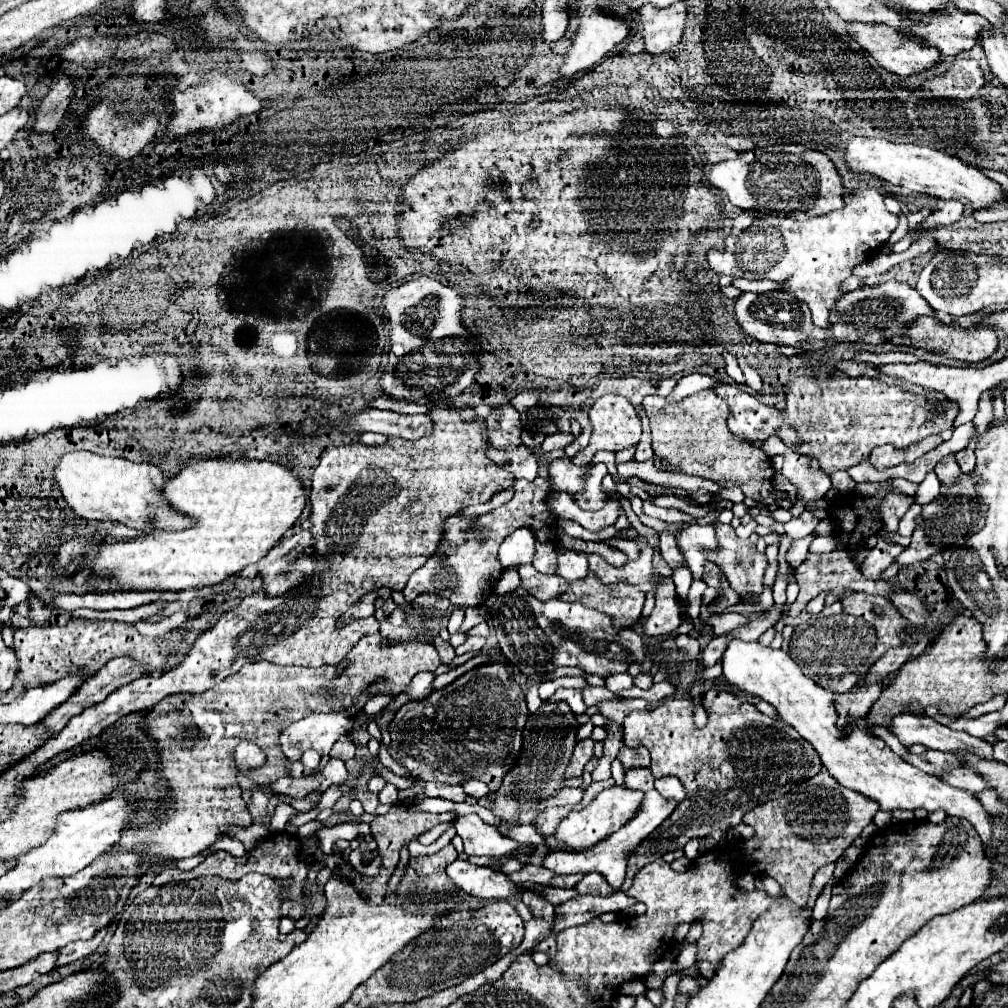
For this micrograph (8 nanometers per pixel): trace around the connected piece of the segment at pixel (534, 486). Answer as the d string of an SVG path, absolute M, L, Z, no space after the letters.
M540 462L538 476L532 482L528 482L528 480L516 480L516 484L514 484L514 496L512 496L512 500L508 504L504 504L500 508L494 508L492 512L482 514L478 518L462 518L460 512L456 516L448 516L448 520L442 524L444 526L444 530L442 530L444 550L436 550L436 554L426 562L424 574L422 574L422 568L418 568L410 576L410 580L406 584L406 592L404 592L406 602L414 602L414 598L420 596L420 594L438 594L442 598L448 598L454 608L482 606L484 604L482 598L486 598L486 596L492 594L498 578L502 576L502 566L498 562L498 548L500 548L500 544L504 542L506 536L510 536L516 528L522 528L522 526L530 528L532 534L534 534L534 538L536 538L536 558L534 558L536 570L542 572L542 574L554 574L556 566L558 566L558 562L556 562L556 558L558 558L558 550L556 550L556 546L558 546L558 534L556 534L556 530L558 530L558 518L548 508L548 498L550 498L552 492L554 490L552 490L552 486L548 482L548 466L544 466Z

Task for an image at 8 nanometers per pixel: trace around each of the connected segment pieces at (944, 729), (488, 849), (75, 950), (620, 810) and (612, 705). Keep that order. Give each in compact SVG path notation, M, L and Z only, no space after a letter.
M910 712L898 714L890 722L890 732L904 746L922 744L930 750L972 752L972 754L980 754L982 758L992 758L992 744L964 732L954 732L948 726L942 726L928 716L918 718L912 716Z
M476 814L458 816L456 832L464 840L468 856L512 856L520 852L520 842L502 836L494 826L484 824Z
M104 928L100 934L96 934L96 938L94 938L92 942L80 940L80 942L72 942L72 944L60 948L60 950L58 950L58 958L56 958L56 968L58 968L58 966L66 966L66 964L70 964L70 962L76 962L76 960L82 960L82 958L90 956L90 954L98 948L98 944L102 942L104 936L106 936L106 928Z
M612 786L610 792L600 792L596 796L596 800L586 808L586 810L580 810L580 812L570 812L560 824L558 824L558 830L554 832L556 840L564 842L566 846L570 846L572 850L584 850L584 848L590 848L594 846L596 842L600 842L604 836L620 830L624 824L628 824L638 808L640 808L640 802L644 798L644 792L636 792L636 790L628 790L626 786Z
M622 698L622 700L602 700L596 704L598 712L610 720L624 722L632 710L646 710L648 702L642 698Z

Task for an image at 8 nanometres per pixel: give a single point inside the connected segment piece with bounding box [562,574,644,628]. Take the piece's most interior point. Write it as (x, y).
(624, 604)

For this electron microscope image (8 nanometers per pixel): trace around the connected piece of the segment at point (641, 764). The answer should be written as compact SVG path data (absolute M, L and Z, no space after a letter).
M624 746L618 754L618 760L626 770L628 768L648 768L650 766L650 758L648 758L648 752L644 748L632 750L632 748Z

